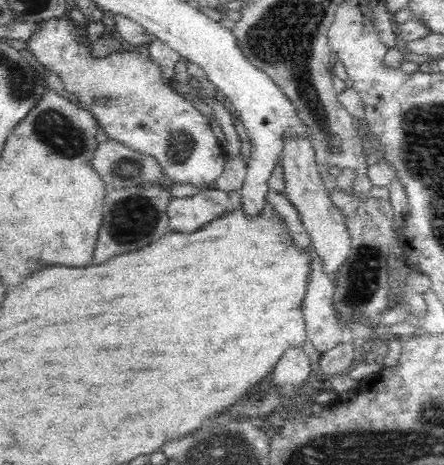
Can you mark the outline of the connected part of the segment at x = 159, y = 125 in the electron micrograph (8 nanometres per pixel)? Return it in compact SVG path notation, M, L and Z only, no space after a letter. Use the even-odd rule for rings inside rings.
M67 16L46 19L27 39L26 47L49 71L55 71L67 93L79 100L78 107L93 114L96 123L113 139L141 153L151 155L165 171L169 183L191 183L205 189L223 173L227 155L211 130L207 117L185 99L181 92L163 80L161 66L153 62L146 49L127 47L102 57L91 54L91 44L83 37L84 29Z

